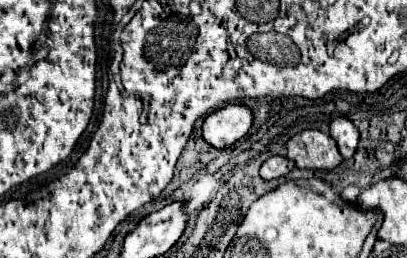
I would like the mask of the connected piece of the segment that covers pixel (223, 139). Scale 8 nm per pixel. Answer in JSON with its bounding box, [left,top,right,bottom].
[201,105,253,149]

